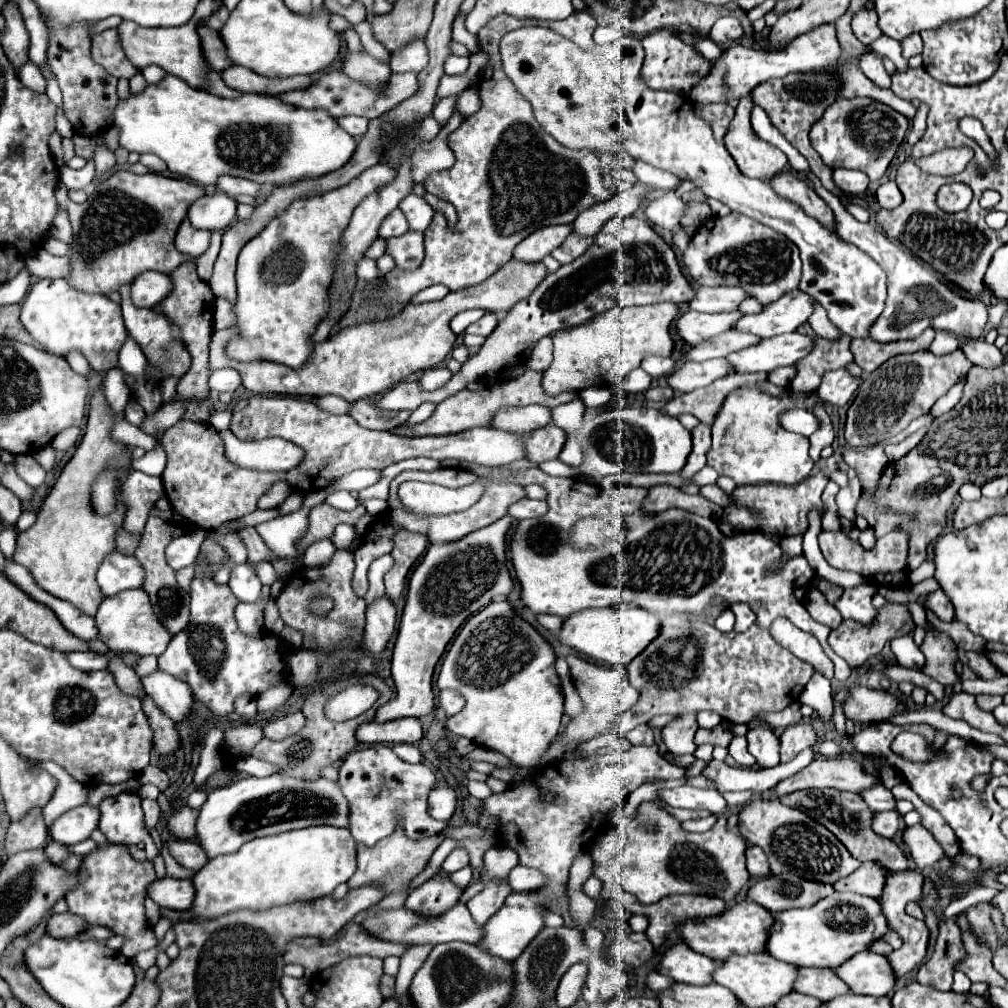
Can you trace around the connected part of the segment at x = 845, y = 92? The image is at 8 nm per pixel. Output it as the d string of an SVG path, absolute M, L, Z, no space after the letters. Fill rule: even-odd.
M842 62L840 68L838 68L838 74L842 78L842 96L844 98L856 98L856 96L862 96L862 98L872 98L872 100L878 100L894 110L898 110L900 114L904 114L906 118L914 118L916 114L916 108L912 106L912 102L908 100L902 100L898 96L894 96L892 90L884 90L880 86L876 86L872 80L868 80L862 70L852 64L852 62Z

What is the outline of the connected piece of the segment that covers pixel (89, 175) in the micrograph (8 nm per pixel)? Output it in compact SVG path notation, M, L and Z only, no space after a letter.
M94 160L86 162L84 168L80 170L72 170L68 166L64 166L60 170L60 180L66 184L68 190L84 190L92 180L94 180L94 174L96 174L96 168L94 168Z

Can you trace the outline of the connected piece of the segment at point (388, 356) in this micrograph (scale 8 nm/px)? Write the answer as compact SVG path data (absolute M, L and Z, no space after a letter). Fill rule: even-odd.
M510 260L494 276L482 284L470 286L462 292L448 292L444 300L426 302L426 304L408 304L404 312L382 320L360 326L350 326L328 338L326 342L316 344L310 360L302 368L290 368L278 362L236 362L226 356L226 342L232 334L228 330L218 330L212 336L210 344L210 370L234 368L242 376L244 388L254 394L290 394L290 396L326 396L336 394L348 402L360 398L372 398L390 390L394 384L406 376L438 366L454 348L456 338L450 338L448 322L462 310L484 308L488 312L510 310L516 302L530 296L530 292L546 278L546 266L526 264Z

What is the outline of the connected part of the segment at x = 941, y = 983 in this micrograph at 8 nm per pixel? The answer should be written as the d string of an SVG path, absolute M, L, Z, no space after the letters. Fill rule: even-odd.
M938 916L938 940L936 950L932 958L922 964L918 972L918 982L934 986L938 990L950 990L952 988L952 972L958 962L964 960L966 950L962 942L962 930L956 924L954 918Z

